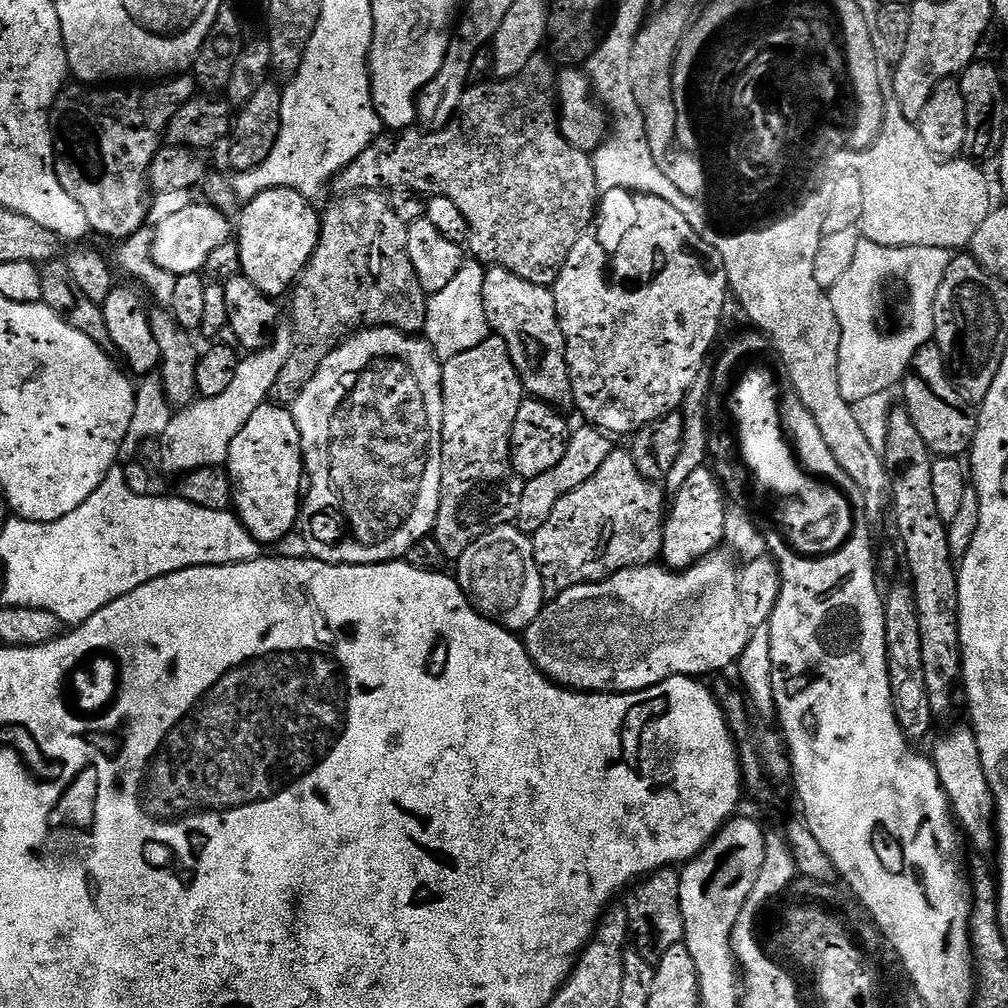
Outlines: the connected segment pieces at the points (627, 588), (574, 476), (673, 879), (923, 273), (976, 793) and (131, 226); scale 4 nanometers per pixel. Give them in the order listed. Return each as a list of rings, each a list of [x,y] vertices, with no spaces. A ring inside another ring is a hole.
[[[717,550],[712,553],[711,556],[705,558],[705,560],[700,560],[695,566],[692,568],[686,568],[683,572],[673,572],[663,566],[645,566],[642,568],[627,568],[626,570],[622,570],[618,574],[614,574],[609,578],[609,580],[600,580],[597,584],[579,584],[578,586],[574,586],[570,590],[566,590],[565,592],[560,593],[558,596],[551,597],[545,603],[544,609],[540,611],[538,614],[538,618],[534,618],[534,622],[530,622],[530,626],[525,628],[522,633],[522,639],[524,641],[524,645],[526,646],[526,650],[530,654],[530,658],[534,662],[534,666],[540,673],[544,676],[548,677],[549,680],[553,680],[556,684],[559,684],[561,688],[571,688],[578,692],[603,692],[605,694],[619,694],[622,692],[645,692],[648,688],[652,688],[655,684],[660,684],[663,680],[669,680],[670,678],[674,678],[675,676],[691,676],[693,678],[704,678],[704,675],[707,672],[720,672],[723,668],[728,668],[737,663],[740,659],[740,655],[742,654],[742,650],[746,650],[746,646],[750,642],[750,638],[752,637],[754,631],[754,624],[751,624],[748,621],[748,616],[744,611],[746,611],[746,605],[741,600],[741,589],[742,582],[740,582],[740,576],[736,573],[736,564],[731,560],[733,557],[729,555],[727,551]]]
[[[591,426],[583,427],[577,432],[575,429],[569,435],[566,454],[562,457],[562,462],[558,462],[558,466],[553,466],[551,470],[546,470],[546,474],[538,474],[538,478],[525,483],[522,490],[522,502],[518,502],[518,514],[514,526],[530,538],[535,536],[538,530],[542,530],[542,526],[546,526],[546,518],[550,518],[558,501],[566,498],[566,494],[578,490],[582,482],[594,478],[594,474],[598,474],[599,468],[602,467],[602,462],[606,462],[606,458],[610,458],[614,450],[613,437],[609,433]]]
[[[675,867],[660,868],[643,882],[637,883],[635,888],[636,893],[626,901],[630,936],[635,950],[655,966],[668,950],[684,943],[680,872]]]
[[[860,239],[850,270],[846,270],[841,280],[827,289],[834,314],[840,323],[838,386],[842,390],[842,398],[846,398],[848,404],[862,402],[862,398],[869,394],[895,389],[895,384],[897,387],[903,381],[921,346],[935,337],[934,302],[938,298],[938,286],[942,286],[946,270],[953,267],[952,256],[953,253],[947,248],[891,248]],[[893,278],[907,284],[911,292],[911,306],[907,327],[894,333],[885,333],[878,314],[881,306],[879,288]]]
[[[954,725],[937,742],[936,749],[930,752],[930,759],[936,765],[936,773],[942,782],[944,792],[948,795],[955,819],[967,843],[969,840],[980,852],[995,853],[998,848],[998,837],[994,827],[994,801],[982,766],[975,731],[967,725]]]
[[[180,74],[163,82],[152,82],[149,88],[124,88],[128,86],[85,86],[76,82],[65,87],[52,104],[48,129],[52,131],[52,153],[56,159],[58,182],[82,211],[93,233],[119,242],[130,238],[148,224],[150,189],[148,171],[154,154],[165,143],[170,118],[198,92],[198,85],[191,75]]]

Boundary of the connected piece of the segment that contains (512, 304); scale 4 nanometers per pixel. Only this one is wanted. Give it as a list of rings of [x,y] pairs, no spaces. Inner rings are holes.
[[[489,267],[484,274],[482,298],[488,327],[506,342],[525,393],[553,406],[571,405],[572,383],[566,362],[566,346],[556,316],[552,288],[526,282],[526,278],[518,278],[518,274],[510,274],[510,270],[505,268]]]

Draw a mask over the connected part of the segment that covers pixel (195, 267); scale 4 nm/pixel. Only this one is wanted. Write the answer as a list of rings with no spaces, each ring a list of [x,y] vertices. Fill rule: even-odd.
[[[193,202],[189,208],[178,210],[178,214],[173,214],[161,224],[155,225],[150,236],[150,251],[156,265],[175,276],[200,272],[206,258],[210,258],[210,254],[214,254],[218,246],[227,244],[233,239],[233,221],[231,224],[220,212],[223,211],[211,203]]]

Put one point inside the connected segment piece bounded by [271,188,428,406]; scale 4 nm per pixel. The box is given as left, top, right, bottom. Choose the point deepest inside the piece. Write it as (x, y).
(360, 276)

